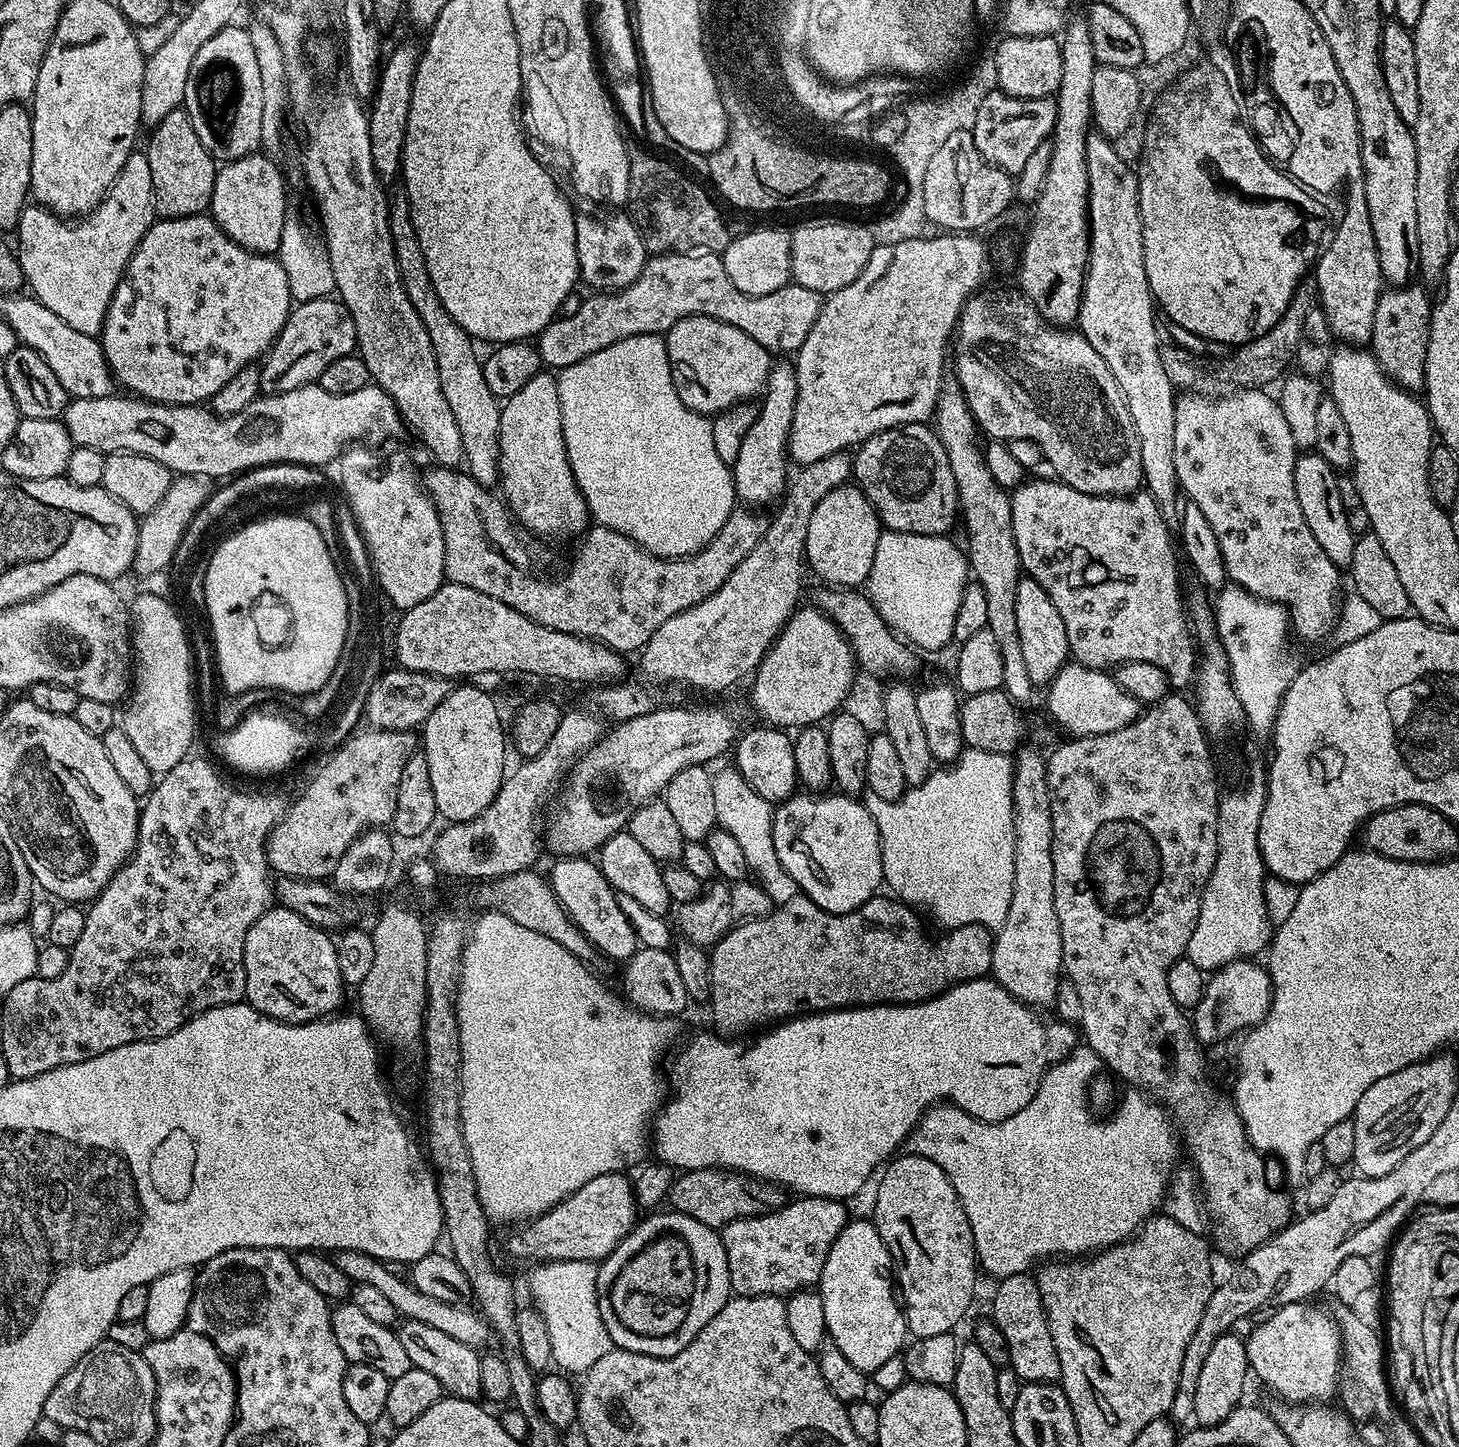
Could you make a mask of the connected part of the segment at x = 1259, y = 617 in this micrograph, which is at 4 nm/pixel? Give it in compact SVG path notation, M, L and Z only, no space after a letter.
M1228 582L1219 589L1214 600L1216 618L1216 634L1228 655L1228 669L1232 673L1232 685L1238 694L1238 702L1242 702L1246 724L1252 727L1256 736L1271 737L1272 727L1276 724L1278 710L1284 701L1286 690L1292 679L1296 677L1297 665L1292 665L1288 657L1288 636L1290 637L1290 617L1283 604L1275 604L1269 600L1250 594L1242 586Z

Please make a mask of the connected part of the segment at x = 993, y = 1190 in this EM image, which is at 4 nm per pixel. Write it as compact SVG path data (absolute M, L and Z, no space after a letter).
M1078 1046L1069 1056L1065 1056L1060 1063L1052 1065L1045 1072L1034 1098L1026 1107L1018 1110L1018 1114L1014 1114L1014 1118L1006 1118L1000 1124L991 1124L990 1122L975 1120L974 1117L966 1114L954 1104L941 1102L932 1105L925 1112L924 1117L916 1123L916 1129L912 1131L912 1135L908 1137L907 1147L912 1147L909 1149L915 1155L930 1158L930 1162L942 1166L946 1178L950 1178L950 1182L960 1199L962 1210L966 1210L966 1218L970 1222L970 1230L974 1234L976 1258L979 1267L983 1271L985 1268L990 1275L996 1276L995 1278L1003 1278L1010 1274L1022 1274L1023 1272L1031 1273L1037 1265L1049 1258L1084 1258L1089 1254L1112 1248L1133 1235L1144 1221L1157 1215L1158 1209L1163 1205L1168 1191L1168 1182L1172 1179L1173 1171L1178 1164L1176 1155L1182 1152L1181 1145L1178 1143L1177 1129L1174 1127L1169 1113L1161 1105L1157 1104L1151 1096L1139 1090L1128 1090L1124 1097L1121 1095L1114 1111L1111 1113L1113 1116L1109 1120L1095 1120L1094 1117L1096 1116L1089 1105L1088 1088L1098 1076L1101 1068L1102 1065L1098 1054L1094 1054L1092 1048Z

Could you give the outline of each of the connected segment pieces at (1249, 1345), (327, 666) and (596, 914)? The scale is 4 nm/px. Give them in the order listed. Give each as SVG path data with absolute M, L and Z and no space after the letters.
M1301 1302L1298 1304L1281 1304L1275 1309L1276 1313L1273 1314L1269 1320L1264 1320L1256 1329L1253 1330L1249 1336L1246 1336L1246 1354L1248 1355L1248 1366L1253 1377L1257 1376L1266 1387L1272 1392L1277 1392L1280 1395L1281 1401L1288 1404L1306 1404L1309 1402L1328 1402L1328 1400L1337 1395L1338 1385L1340 1383L1340 1370L1342 1367L1342 1333L1336 1321L1332 1319L1327 1311L1324 1312L1320 1308L1315 1308L1315 1303Z
M304 514L298 516L272 516L269 520L256 520L253 524L248 524L245 528L237 530L233 536L228 536L220 544L220 549L213 554L212 557L207 557L207 568L205 570L205 584L204 584L204 601L203 607L208 607L208 620L212 623L212 640L216 643L216 668L220 671L220 680L224 683L223 691L228 694L239 694L241 692L249 692L252 688L270 688L273 692L290 692L293 696L307 696L309 692L318 690L331 676L331 672L338 666L339 655L343 652L343 642L347 637L348 630L348 602L347 594L342 584L342 578L339 577L338 570L334 566L334 560L330 556L330 550L327 549L322 536L314 525L307 519Z
M566 856L557 861L552 868L550 883L566 914L580 927L582 934L586 934L586 938L590 938L590 942L602 950L602 954L617 962L627 962L638 947L634 926L630 926L630 918L622 914L617 891L602 874L599 863L583 856Z

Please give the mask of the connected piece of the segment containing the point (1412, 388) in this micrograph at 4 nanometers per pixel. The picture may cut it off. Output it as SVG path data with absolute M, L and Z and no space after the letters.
M1416 282L1389 287L1387 290L1381 291L1378 298L1378 310L1374 310L1370 351L1382 366L1384 373L1398 387L1413 394L1419 393L1423 389L1426 374L1424 363L1426 362L1428 331L1434 307L1433 301L1428 301L1427 291L1429 292L1427 287Z

